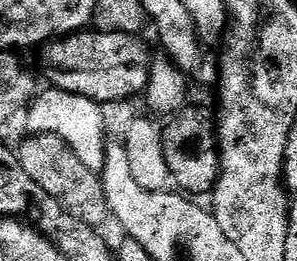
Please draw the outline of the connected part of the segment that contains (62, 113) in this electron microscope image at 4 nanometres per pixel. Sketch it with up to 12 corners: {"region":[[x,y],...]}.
{"region":[[55,89],[27,108],[28,131],[60,135],[104,169],[101,104]]}

